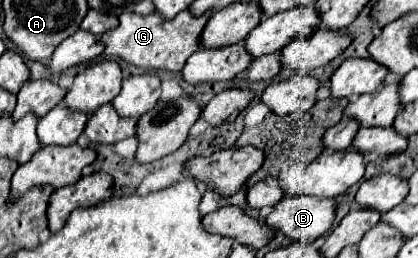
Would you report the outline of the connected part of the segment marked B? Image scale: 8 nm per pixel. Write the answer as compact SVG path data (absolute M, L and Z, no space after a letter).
M309 196L283 198L265 218L265 224L283 232L291 242L317 240L323 236L335 218L335 200L317 200Z

